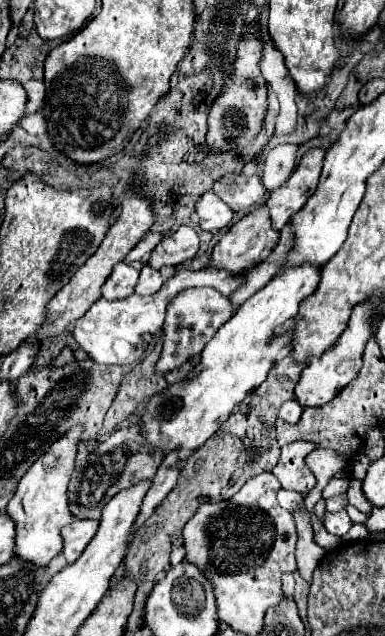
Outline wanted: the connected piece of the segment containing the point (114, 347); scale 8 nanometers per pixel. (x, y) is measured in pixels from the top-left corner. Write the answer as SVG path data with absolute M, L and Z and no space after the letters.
M205 267L201 271L181 271L177 275L173 275L163 287L161 291L157 291L157 295L151 297L139 297L139 295L131 295L127 299L121 301L107 301L107 299L99 299L91 305L91 309L73 323L73 339L75 343L97 363L105 363L105 365L131 365L135 361L141 359L141 355L145 353L149 339L161 331L163 321L165 321L165 307L167 303L173 299L173 295L177 295L177 291L183 291L185 287L215 287L219 293L229 295L231 291L235 291L241 283L243 283L245 275L233 275L227 271L219 271L213 267Z

